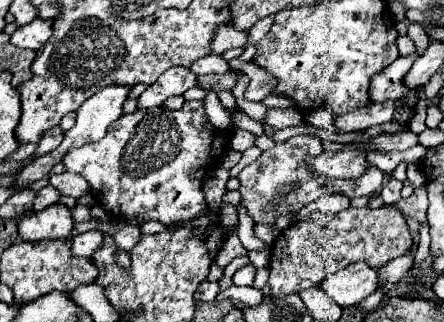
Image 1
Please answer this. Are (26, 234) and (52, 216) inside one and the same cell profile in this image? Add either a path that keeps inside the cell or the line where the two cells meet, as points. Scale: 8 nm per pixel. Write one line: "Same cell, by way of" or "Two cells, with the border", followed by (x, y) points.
Same cell, by way of (52, 217)

